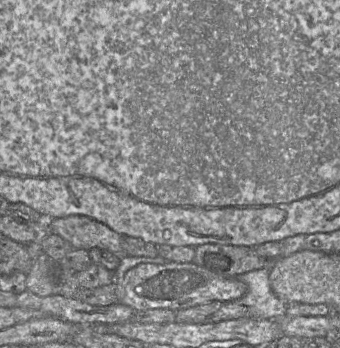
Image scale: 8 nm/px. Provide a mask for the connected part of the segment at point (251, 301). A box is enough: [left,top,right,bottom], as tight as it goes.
[236,264,288,320]

